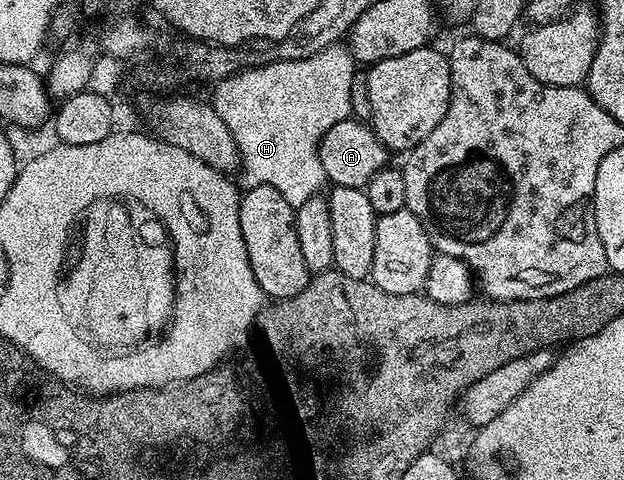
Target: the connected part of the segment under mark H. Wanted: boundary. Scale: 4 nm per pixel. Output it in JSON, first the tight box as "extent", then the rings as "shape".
{"extent":[211,46,355,210],"shape":[[[334,46],[325,48],[319,54],[311,54],[311,58],[273,60],[270,64],[244,68],[242,72],[236,72],[212,85],[211,103],[215,114],[219,114],[227,130],[231,130],[231,138],[235,138],[235,146],[241,155],[240,183],[245,188],[260,184],[275,186],[275,190],[279,190],[279,194],[283,194],[283,198],[287,198],[287,202],[296,210],[303,206],[303,202],[318,195],[321,187],[326,187],[317,145],[321,143],[323,134],[335,126],[335,122],[350,119],[351,78],[354,71],[355,61],[348,47]]]}

